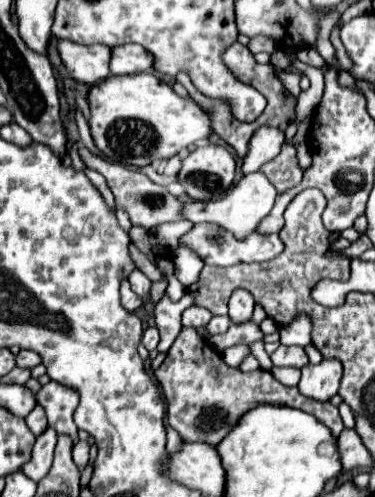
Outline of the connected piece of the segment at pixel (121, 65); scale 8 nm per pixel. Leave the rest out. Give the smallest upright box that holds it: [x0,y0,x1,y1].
[111,44,153,74]

